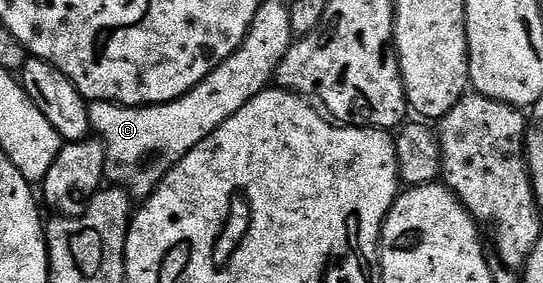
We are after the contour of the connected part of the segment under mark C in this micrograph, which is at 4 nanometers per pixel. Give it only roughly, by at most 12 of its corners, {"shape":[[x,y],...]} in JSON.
{"shape":[[218,66],[156,106],[93,102],[113,175],[185,157],[257,92]]}

